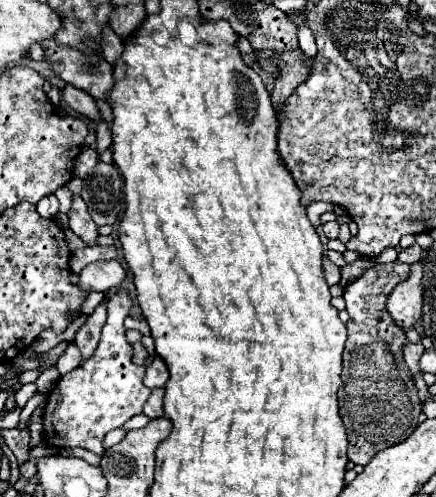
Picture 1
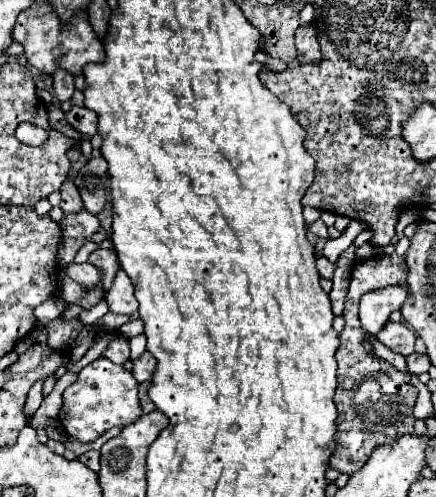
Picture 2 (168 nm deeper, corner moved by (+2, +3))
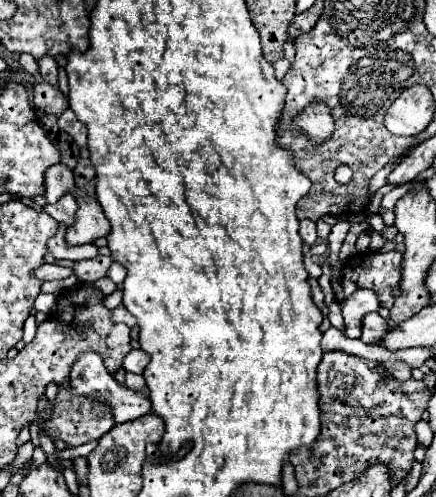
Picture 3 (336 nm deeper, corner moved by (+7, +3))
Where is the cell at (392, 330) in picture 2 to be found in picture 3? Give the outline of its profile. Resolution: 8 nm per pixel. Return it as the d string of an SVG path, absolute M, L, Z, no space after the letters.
M366 313L364 321L362 321L360 339L364 343L374 343L374 341L380 341L384 337L384 333L388 333L386 319L382 319L378 313Z

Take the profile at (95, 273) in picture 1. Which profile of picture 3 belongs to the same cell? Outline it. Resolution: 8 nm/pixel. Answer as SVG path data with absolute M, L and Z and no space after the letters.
M40 265L32 273L34 273L34 277L40 277L40 279L64 279L64 277L72 275L72 269L58 267L58 265Z

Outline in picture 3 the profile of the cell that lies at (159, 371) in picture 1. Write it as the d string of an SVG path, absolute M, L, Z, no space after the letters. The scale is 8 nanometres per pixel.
M132 349L124 359L124 369L132 373L144 373L148 363L150 363L150 357L142 349Z

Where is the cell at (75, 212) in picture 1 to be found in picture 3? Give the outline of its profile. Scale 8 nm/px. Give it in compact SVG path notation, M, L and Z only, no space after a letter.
M56 163L44 175L44 187L46 187L44 199L48 203L56 203L62 195L66 195L74 189L74 175L64 163Z

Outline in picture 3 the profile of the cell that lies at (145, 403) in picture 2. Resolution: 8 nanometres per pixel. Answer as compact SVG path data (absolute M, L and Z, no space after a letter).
M126 373L126 387L134 389L134 391L142 391L148 395L148 387L142 375L134 375L134 373Z

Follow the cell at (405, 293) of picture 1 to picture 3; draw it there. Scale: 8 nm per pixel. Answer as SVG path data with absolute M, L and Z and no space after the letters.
M358 289L348 299L342 299L340 307L342 307L342 317L344 317L344 335L348 339L358 339L362 333L360 323L362 323L364 313L378 311L380 303L378 303L376 293L368 289Z

